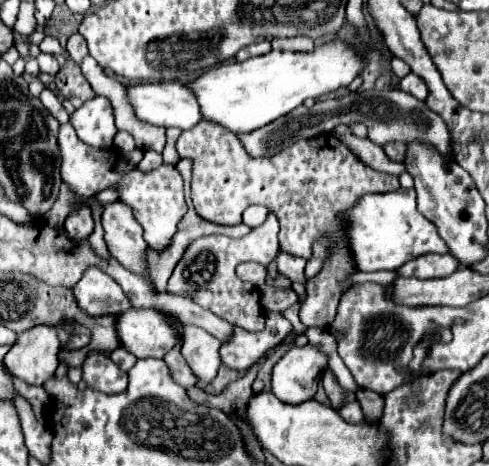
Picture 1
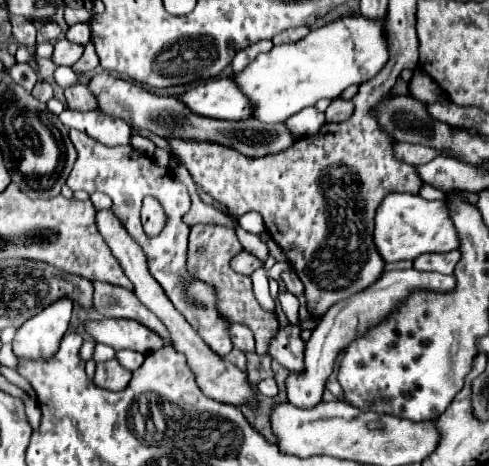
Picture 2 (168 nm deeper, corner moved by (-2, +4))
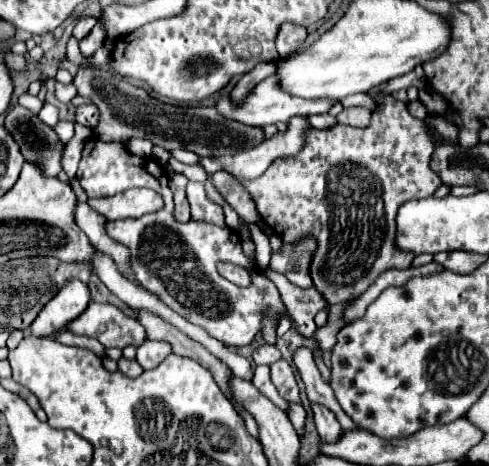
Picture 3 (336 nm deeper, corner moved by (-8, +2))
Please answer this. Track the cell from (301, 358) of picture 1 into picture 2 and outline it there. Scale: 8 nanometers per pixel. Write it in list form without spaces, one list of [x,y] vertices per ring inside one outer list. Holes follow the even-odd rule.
[[[390,270],[384,272],[382,278],[378,278],[378,282],[374,282],[374,286],[368,286],[366,290],[360,290],[358,294],[336,302],[326,314],[324,320],[320,318],[320,322],[316,324],[312,338],[306,344],[306,370],[302,374],[290,374],[286,388],[288,388],[288,400],[298,406],[298,408],[314,408],[318,406],[318,402],[322,402],[322,392],[324,392],[324,384],[326,378],[332,374],[334,370],[334,362],[338,352],[342,352],[356,336],[360,336],[364,330],[368,330],[370,326],[378,324],[384,316],[390,314],[390,310],[404,300],[414,288],[424,288],[424,290],[436,290],[436,292],[448,292],[452,290],[456,284],[454,276],[444,276],[438,272],[420,272],[420,270]]]

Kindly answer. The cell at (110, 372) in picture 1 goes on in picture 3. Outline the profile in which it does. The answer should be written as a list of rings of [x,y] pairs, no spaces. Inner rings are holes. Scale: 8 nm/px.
[[[120,358],[118,360],[118,372],[122,372],[128,378],[138,378],[142,374],[142,368],[140,368],[140,364],[136,364],[136,360]]]

